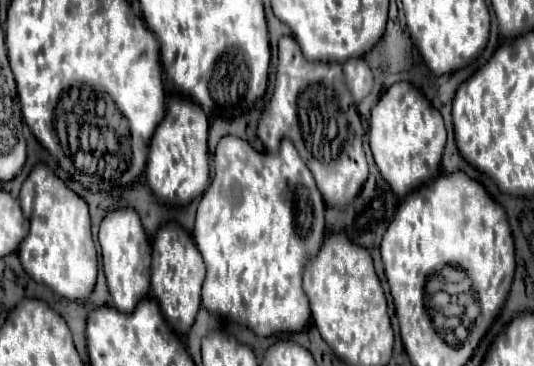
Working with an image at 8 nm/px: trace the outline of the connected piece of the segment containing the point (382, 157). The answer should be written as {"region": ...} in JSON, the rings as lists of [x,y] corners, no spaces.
{"region":[[[408,82],[390,86],[370,116],[370,150],[382,178],[394,188],[396,196],[406,196],[414,188],[438,178],[442,150],[446,144],[446,128],[438,110],[426,100],[426,96]]]}

